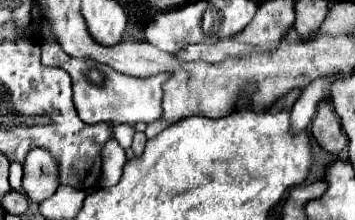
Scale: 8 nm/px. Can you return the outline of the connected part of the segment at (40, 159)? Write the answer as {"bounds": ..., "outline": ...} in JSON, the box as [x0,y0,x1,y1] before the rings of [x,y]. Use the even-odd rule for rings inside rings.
{"bounds":[22,149,58,203],"outline":[[[32,149],[24,161],[22,187],[34,203],[42,203],[58,189],[58,161],[44,149]]]}

